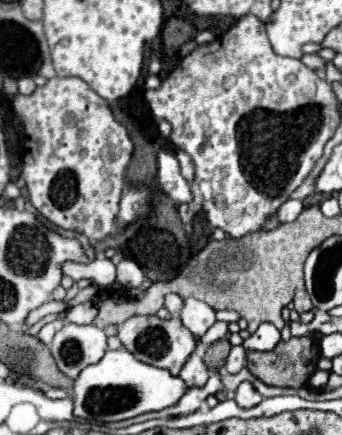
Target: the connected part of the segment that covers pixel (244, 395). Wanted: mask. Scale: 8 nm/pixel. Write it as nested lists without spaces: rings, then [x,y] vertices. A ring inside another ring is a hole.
[[[240,383],[240,387],[236,389],[236,397],[234,401],[240,405],[240,407],[256,407],[260,401],[262,401],[262,395],[248,383]]]

